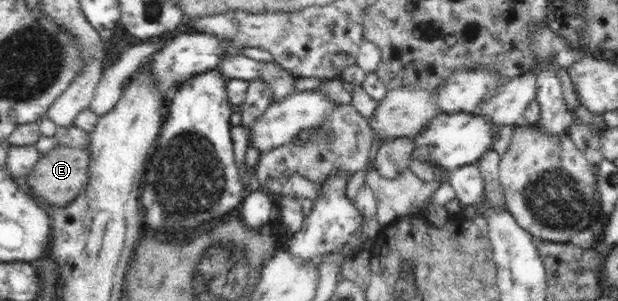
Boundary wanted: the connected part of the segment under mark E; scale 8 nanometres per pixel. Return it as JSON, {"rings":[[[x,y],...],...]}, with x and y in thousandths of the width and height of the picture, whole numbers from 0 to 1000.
{"rings":[[[95,478],[66,518],[55,561],[39,585],[47,628],[53,635],[52,648],[66,654],[86,688],[95,691],[112,678],[139,615],[147,522],[144,492],[120,492]]]}

